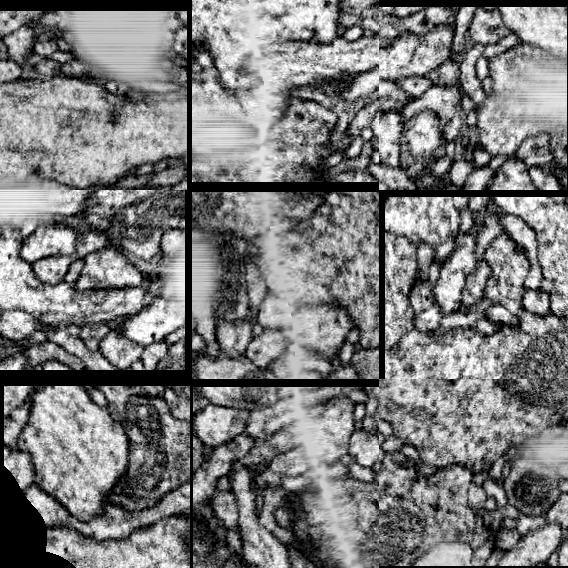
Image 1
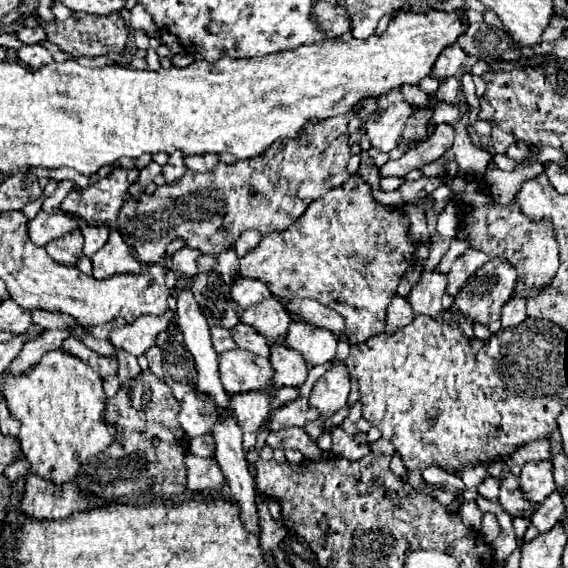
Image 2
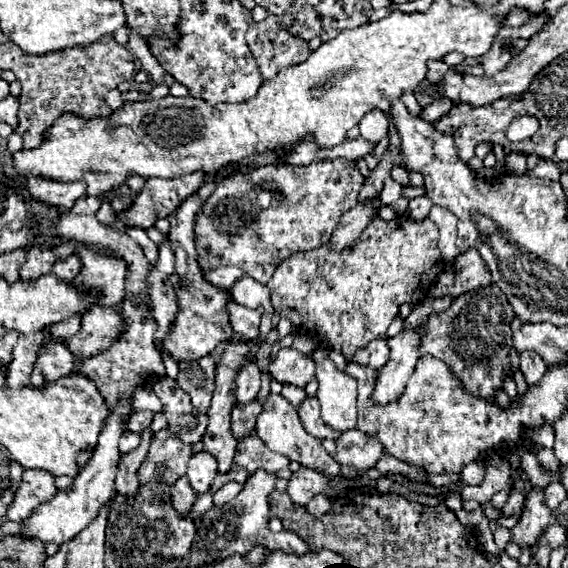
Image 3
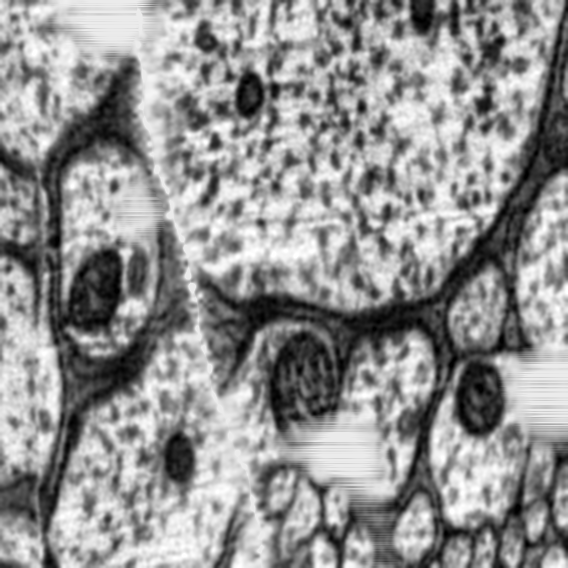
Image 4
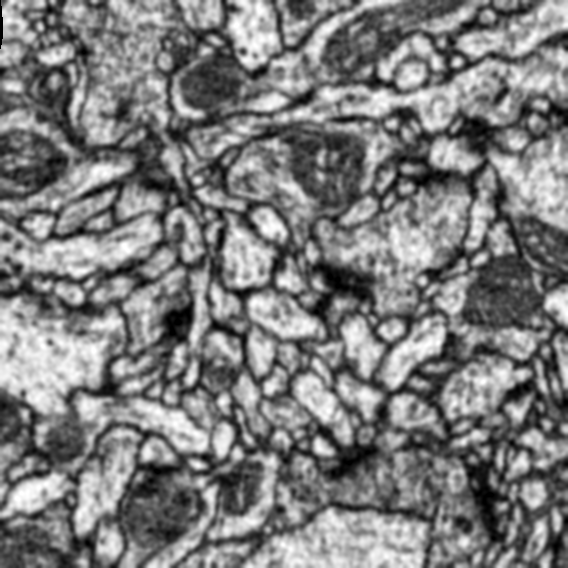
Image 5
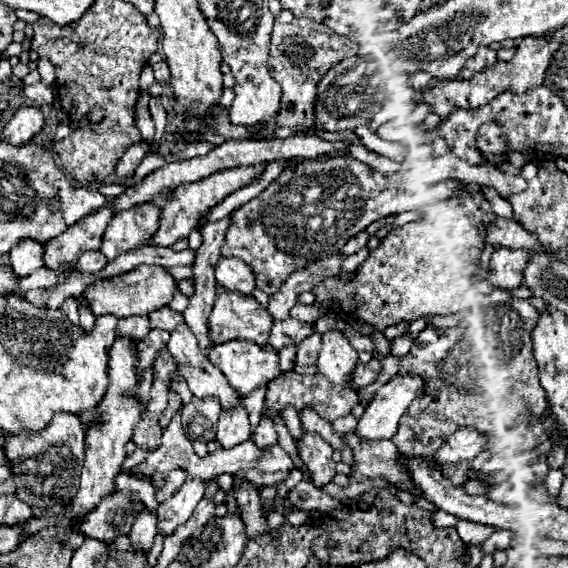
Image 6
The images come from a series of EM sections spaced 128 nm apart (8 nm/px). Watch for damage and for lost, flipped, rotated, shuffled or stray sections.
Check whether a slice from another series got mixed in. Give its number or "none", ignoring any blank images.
4

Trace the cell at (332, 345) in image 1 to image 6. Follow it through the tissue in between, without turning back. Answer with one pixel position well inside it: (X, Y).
(247, 365)

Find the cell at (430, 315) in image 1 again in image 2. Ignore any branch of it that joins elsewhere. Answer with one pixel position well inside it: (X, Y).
(400, 314)

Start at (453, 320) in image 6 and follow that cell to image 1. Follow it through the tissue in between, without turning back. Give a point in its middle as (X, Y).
(396, 178)

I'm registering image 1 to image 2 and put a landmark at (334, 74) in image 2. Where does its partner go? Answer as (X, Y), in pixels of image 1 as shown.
(331, 70)

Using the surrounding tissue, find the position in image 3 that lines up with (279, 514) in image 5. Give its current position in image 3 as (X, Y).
(249, 563)

